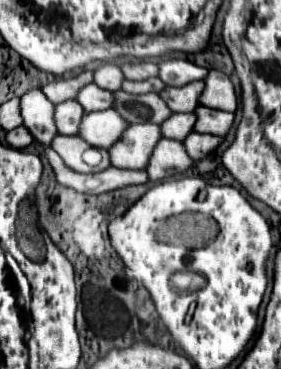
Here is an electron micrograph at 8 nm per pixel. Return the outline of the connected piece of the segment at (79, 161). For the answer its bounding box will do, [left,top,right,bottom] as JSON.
[50,134,110,174]

